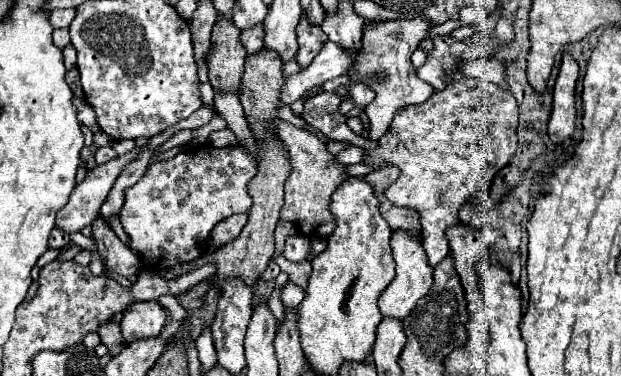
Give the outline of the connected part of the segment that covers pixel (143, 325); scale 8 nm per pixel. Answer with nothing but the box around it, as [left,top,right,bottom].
[120,302,166,344]

